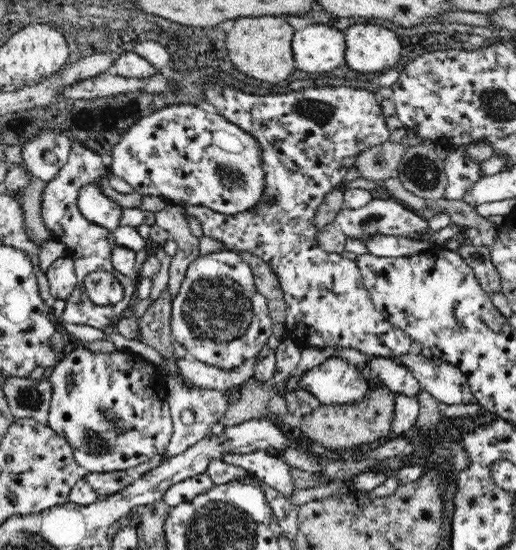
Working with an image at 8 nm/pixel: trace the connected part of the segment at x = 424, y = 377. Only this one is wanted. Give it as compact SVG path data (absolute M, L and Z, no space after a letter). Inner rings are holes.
M412 350L390 357L404 366L420 382L424 390L444 404L474 401L466 374L449 362L436 357L424 357Z

